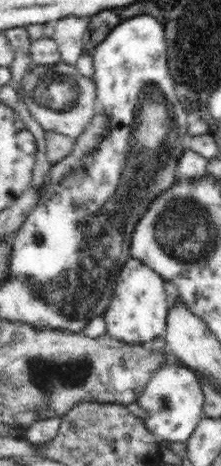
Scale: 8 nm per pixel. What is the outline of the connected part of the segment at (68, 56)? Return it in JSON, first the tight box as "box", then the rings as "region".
{"box":[52,16,87,65],"region":[[[67,16],[55,22],[52,39],[58,44],[63,63],[75,65],[83,54],[83,36],[87,30],[87,18]]]}

